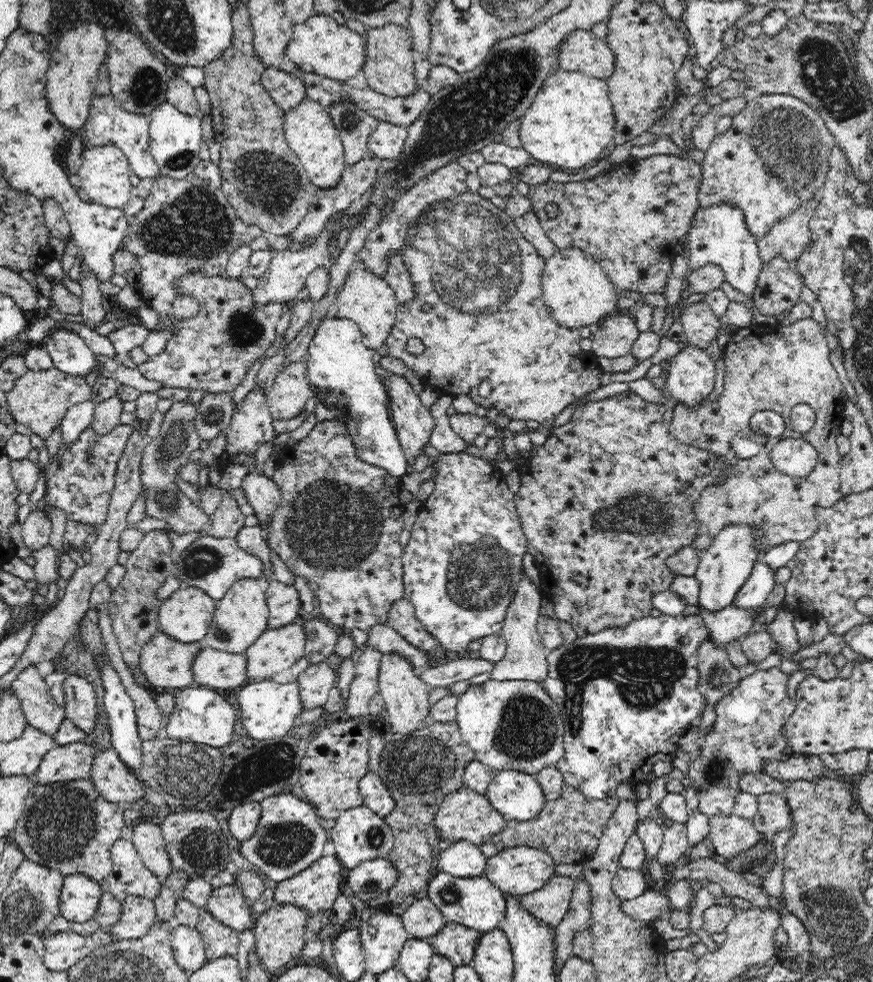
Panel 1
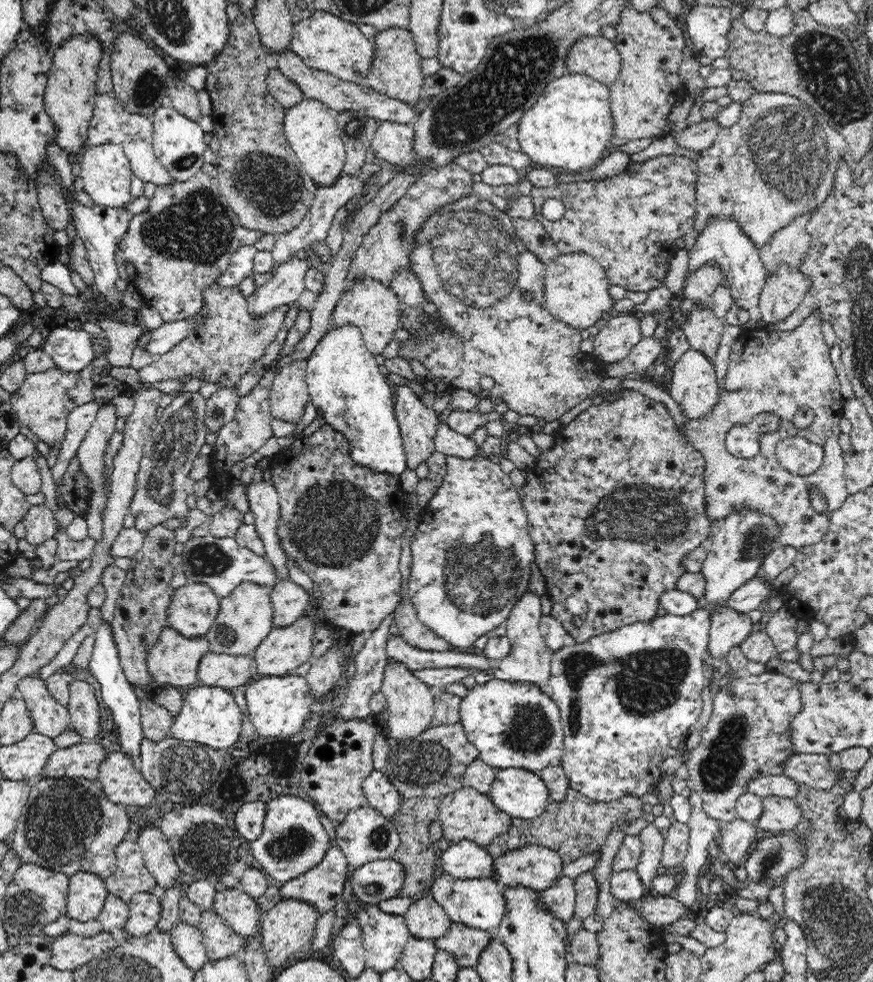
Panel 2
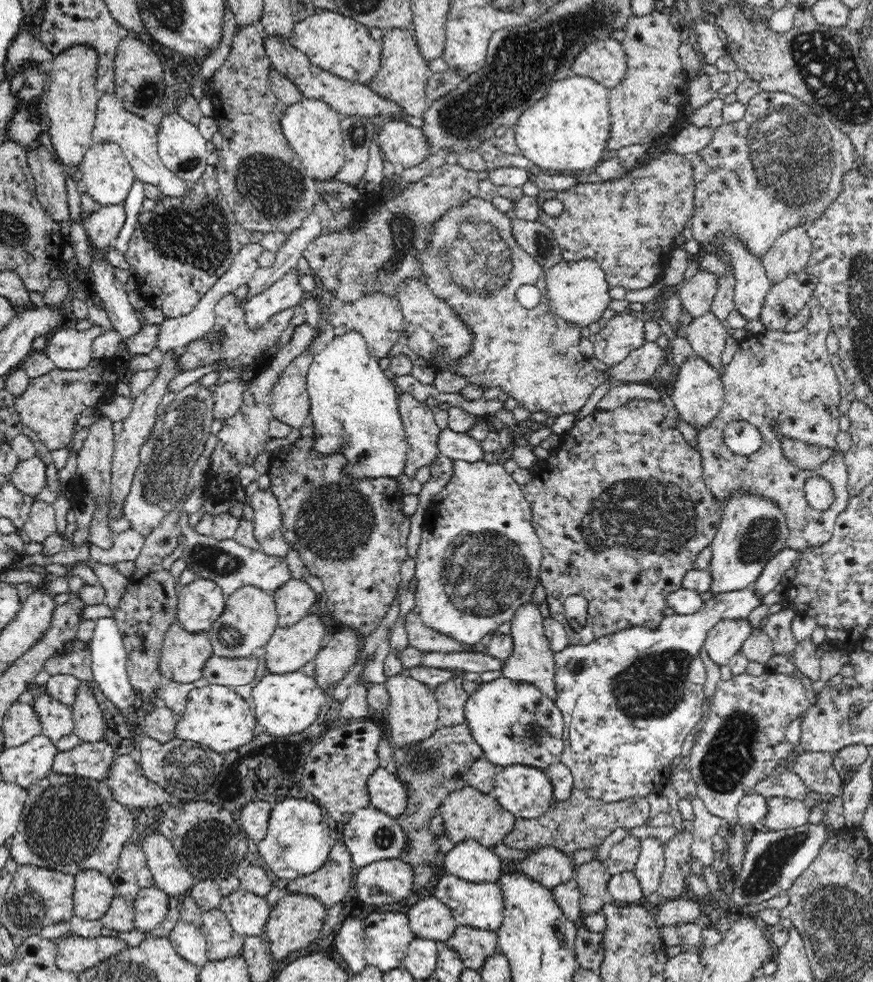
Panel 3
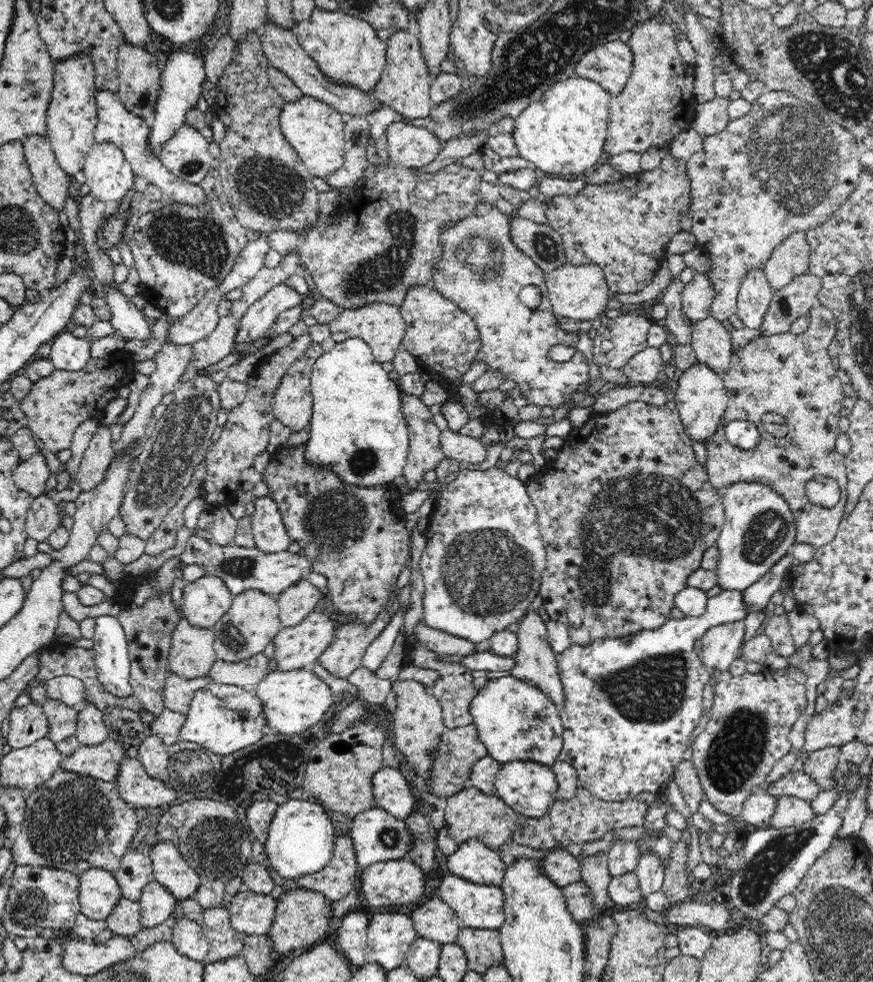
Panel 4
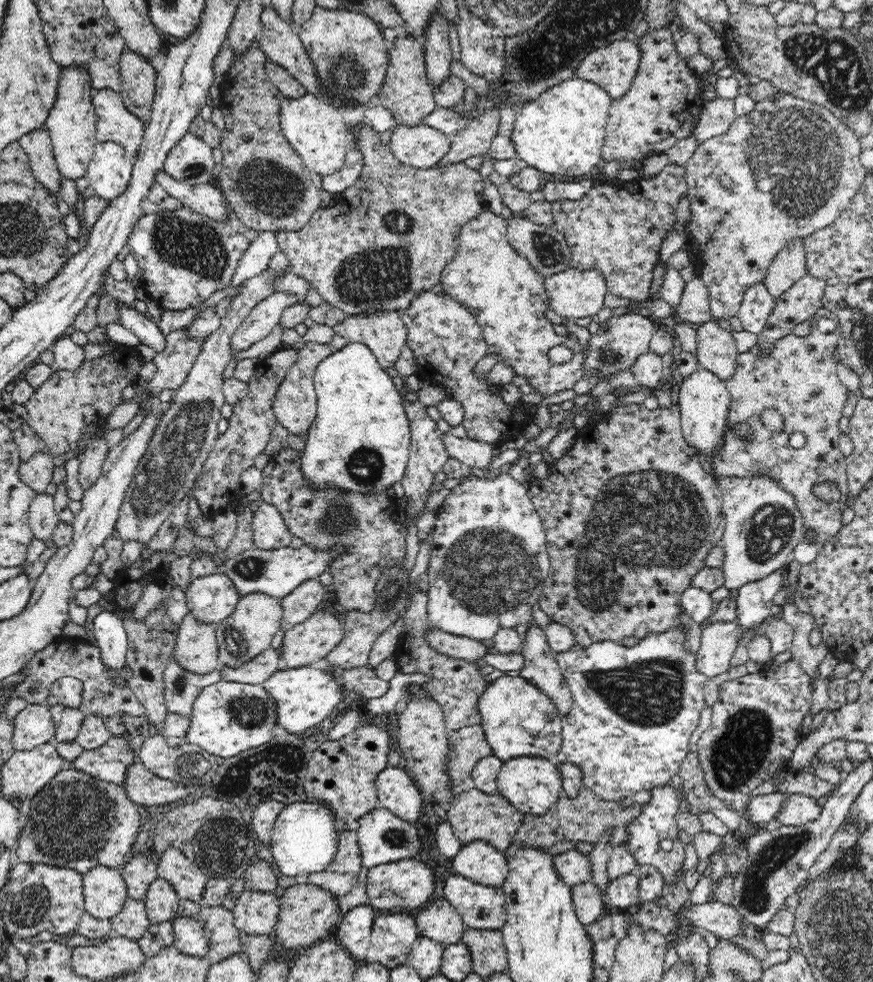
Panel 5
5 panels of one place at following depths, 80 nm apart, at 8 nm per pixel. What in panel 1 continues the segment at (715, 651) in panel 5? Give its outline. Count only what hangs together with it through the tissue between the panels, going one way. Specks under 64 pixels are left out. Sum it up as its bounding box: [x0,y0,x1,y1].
[697,604,755,650]

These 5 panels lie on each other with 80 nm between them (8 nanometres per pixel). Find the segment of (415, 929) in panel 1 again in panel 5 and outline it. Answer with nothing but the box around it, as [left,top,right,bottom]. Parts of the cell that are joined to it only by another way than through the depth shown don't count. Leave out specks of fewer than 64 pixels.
[415,898,466,945]

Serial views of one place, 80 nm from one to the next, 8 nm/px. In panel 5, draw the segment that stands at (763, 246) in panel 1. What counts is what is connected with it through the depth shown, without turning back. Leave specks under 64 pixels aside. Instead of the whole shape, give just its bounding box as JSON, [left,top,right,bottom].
[764,241,807,301]

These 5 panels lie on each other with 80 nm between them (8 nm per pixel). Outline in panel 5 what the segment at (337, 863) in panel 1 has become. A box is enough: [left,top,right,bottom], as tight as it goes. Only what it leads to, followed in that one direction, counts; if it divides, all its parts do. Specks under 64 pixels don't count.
[302,829,362,896]

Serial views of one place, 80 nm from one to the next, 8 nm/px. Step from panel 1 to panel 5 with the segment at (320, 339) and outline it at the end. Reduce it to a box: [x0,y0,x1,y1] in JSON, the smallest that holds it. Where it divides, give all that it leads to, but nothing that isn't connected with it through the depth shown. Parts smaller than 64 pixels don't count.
[300,343,411,495]

